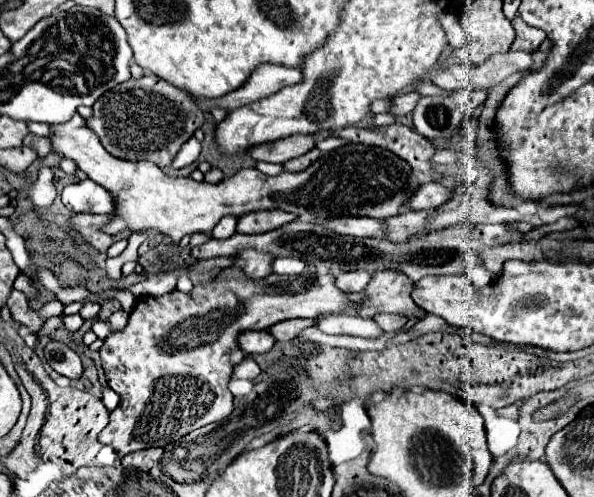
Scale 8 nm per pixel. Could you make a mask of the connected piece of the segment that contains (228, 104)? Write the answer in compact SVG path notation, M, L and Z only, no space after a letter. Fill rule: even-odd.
M261 64L251 78L247 80L245 86L241 86L237 92L231 92L223 98L215 98L215 100L195 100L195 104L203 110L203 112L211 112L213 108L225 108L225 110L235 110L241 108L245 104L251 104L259 98L271 96L275 92L279 92L283 86L293 86L297 82L301 82L303 74L299 68L287 68L287 66L275 66L275 64Z

